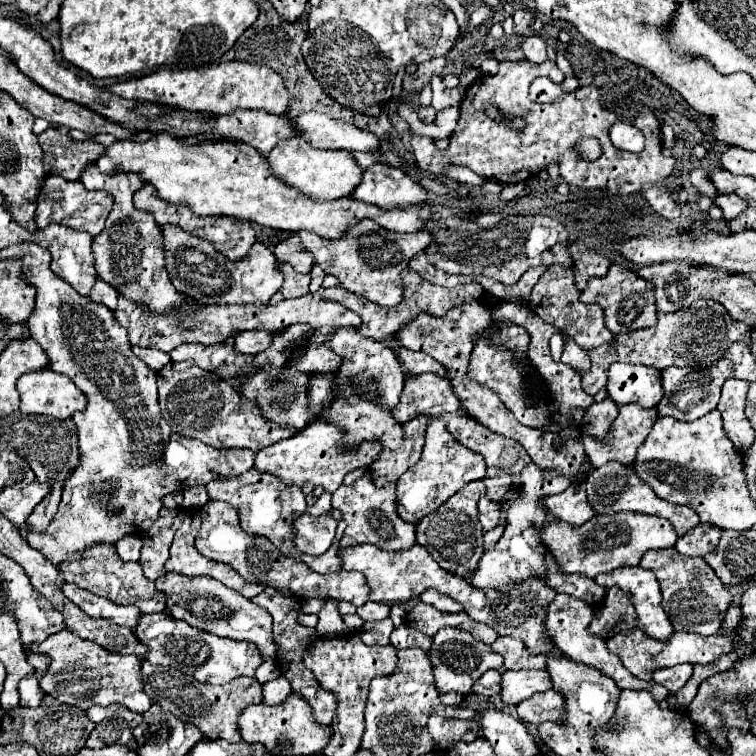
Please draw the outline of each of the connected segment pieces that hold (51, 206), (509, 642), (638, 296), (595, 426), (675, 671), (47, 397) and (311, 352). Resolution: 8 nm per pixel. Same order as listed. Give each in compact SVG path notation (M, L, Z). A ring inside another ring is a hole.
M48 175L42 187L42 193L38 197L36 225L44 229L52 223L58 223L76 231L98 235L104 229L104 221L110 209L112 209L112 195L108 195L106 191L88 191L80 181L66 181L62 177Z
M498 637L492 643L492 649L504 657L504 669L544 669L546 661L542 655L530 655L522 641L512 637Z
M612 265L606 273L606 277L592 277L586 285L586 289L580 293L582 303L598 303L604 307L606 315L606 325L612 333L628 333L640 327L650 327L656 323L656 305L654 305L654 293L652 285L638 277L632 269L626 269L622 265ZM604 295L606 295L606 305L604 307Z
M606 397L604 401L592 403L588 409L584 409L584 419L582 419L582 431L586 435L592 435L596 439L602 439L610 425L614 423L618 415L618 407Z
M688 663L676 665L676 667L666 667L666 669L656 671L656 683L670 689L670 693L678 693L686 685L690 675L692 675L692 665L688 665Z
M52 369L32 371L18 379L20 411L50 415L54 419L68 419L88 405L86 395L68 379Z
M322 327L318 331L314 331L314 335L308 341L308 347L304 353L300 353L296 367L304 373L332 373L336 371L336 365L340 365L340 357L332 353L332 349L328 349L324 345L324 337L328 333L334 333L336 327Z

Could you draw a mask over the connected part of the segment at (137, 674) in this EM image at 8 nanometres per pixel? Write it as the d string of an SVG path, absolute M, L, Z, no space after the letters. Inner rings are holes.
M68 629L50 635L40 645L32 645L32 651L48 653L52 657L48 673L40 679L40 687L44 693L56 697L60 703L68 703L82 709L88 709L90 705L120 703L136 713L146 713L152 705L152 699L148 699L148 695L144 693L142 671L140 671L142 661L136 655L110 653L108 649L92 641L84 641L76 637Z

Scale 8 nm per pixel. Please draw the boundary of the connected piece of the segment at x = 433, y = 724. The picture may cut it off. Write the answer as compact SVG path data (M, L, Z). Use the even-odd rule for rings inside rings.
M428 715L426 729L442 751L450 749L458 741L472 741L478 737L478 721L454 721L438 715Z

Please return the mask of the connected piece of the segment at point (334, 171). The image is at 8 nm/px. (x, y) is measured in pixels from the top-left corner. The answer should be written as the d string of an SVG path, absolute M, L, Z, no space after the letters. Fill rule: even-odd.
M284 139L280 141L270 153L268 153L268 165L272 173L282 179L284 183L290 183L296 191L302 195L310 195L310 199L326 201L326 199L340 199L354 191L356 183L360 183L362 169L356 165L352 155L348 151L326 151L326 149L314 149L304 139Z

